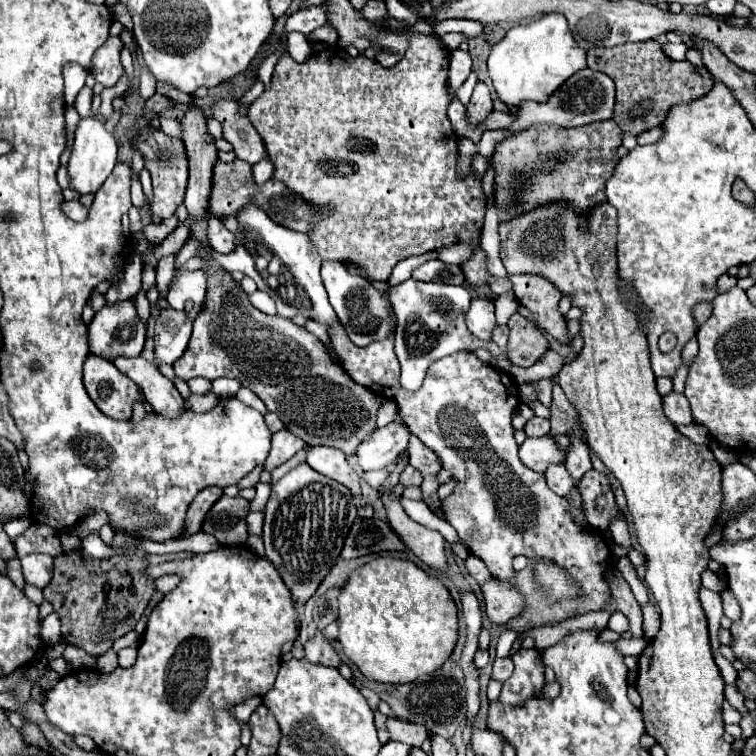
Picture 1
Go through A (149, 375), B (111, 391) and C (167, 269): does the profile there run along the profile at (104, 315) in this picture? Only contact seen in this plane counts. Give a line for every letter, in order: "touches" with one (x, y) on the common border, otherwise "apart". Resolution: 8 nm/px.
A: touches (126, 356)
B: touches (101, 357)
C: apart

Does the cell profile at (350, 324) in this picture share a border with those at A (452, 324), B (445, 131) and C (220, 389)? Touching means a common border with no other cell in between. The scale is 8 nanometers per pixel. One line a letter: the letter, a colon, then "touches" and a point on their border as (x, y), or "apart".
A: touches (390, 306)
B: touches (334, 259)
C: apart

